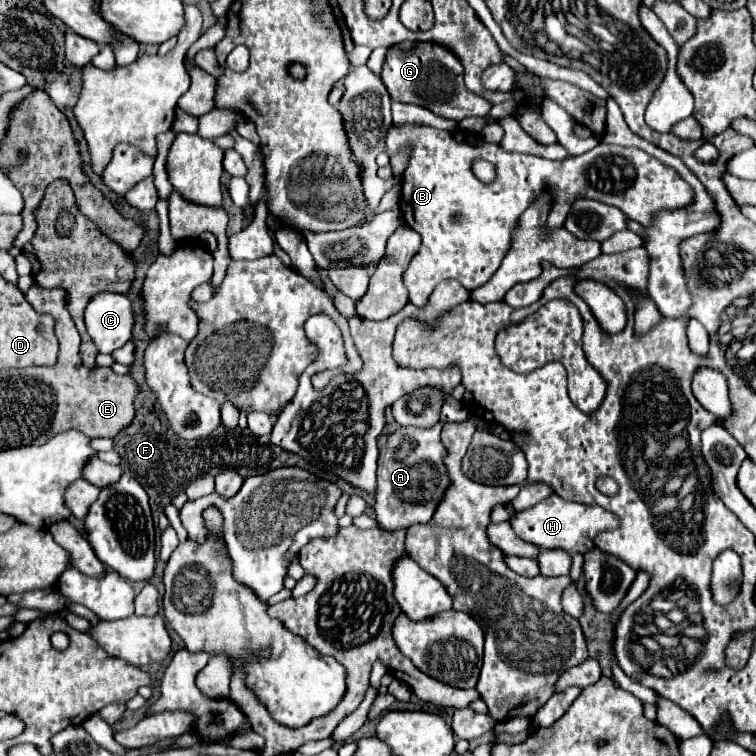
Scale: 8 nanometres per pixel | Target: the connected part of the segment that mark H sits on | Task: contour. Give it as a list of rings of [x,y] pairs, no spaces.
[[[549,495],[547,501],[541,501],[539,505],[515,513],[511,517],[511,527],[513,531],[525,539],[531,541],[535,545],[539,545],[541,549],[563,549],[567,553],[587,553],[587,549],[593,549],[595,543],[593,539],[601,533],[601,531],[613,531],[617,529],[619,517],[599,505],[581,505],[581,503],[573,503],[573,501],[565,501],[557,495]]]

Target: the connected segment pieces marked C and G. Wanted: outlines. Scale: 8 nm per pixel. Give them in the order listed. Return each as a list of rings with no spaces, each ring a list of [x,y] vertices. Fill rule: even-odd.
[[[119,293],[95,295],[85,309],[85,325],[99,353],[113,353],[123,347],[135,325],[129,297]]]
[[[405,41],[405,43],[393,45],[383,65],[381,77],[393,101],[421,105],[447,119],[461,121],[465,117],[485,117],[493,107],[487,99],[479,97],[477,93],[465,87],[463,65],[457,61],[455,55],[451,55],[449,49],[443,49],[435,43]]]

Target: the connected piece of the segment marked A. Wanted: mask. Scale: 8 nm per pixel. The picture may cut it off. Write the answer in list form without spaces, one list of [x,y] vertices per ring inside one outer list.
[[[443,423],[427,429],[399,427],[393,435],[381,441],[375,493],[375,513],[379,527],[395,531],[401,527],[411,527],[413,523],[427,523],[429,517],[433,517],[449,483],[443,465],[445,449],[439,441],[441,427]]]

